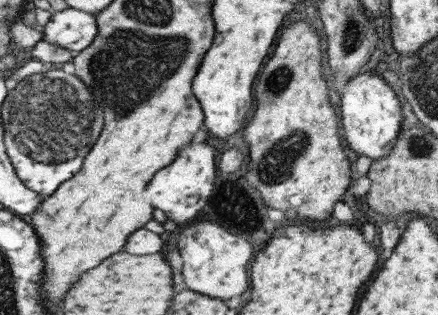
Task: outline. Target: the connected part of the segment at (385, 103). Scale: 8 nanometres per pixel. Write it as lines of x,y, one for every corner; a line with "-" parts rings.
371,62
362,73
345,82
339,92
340,120
342,130
345,132
344,142
356,156
362,154
372,161
386,156
391,151
403,120
394,91
382,77
374,73
375,70

